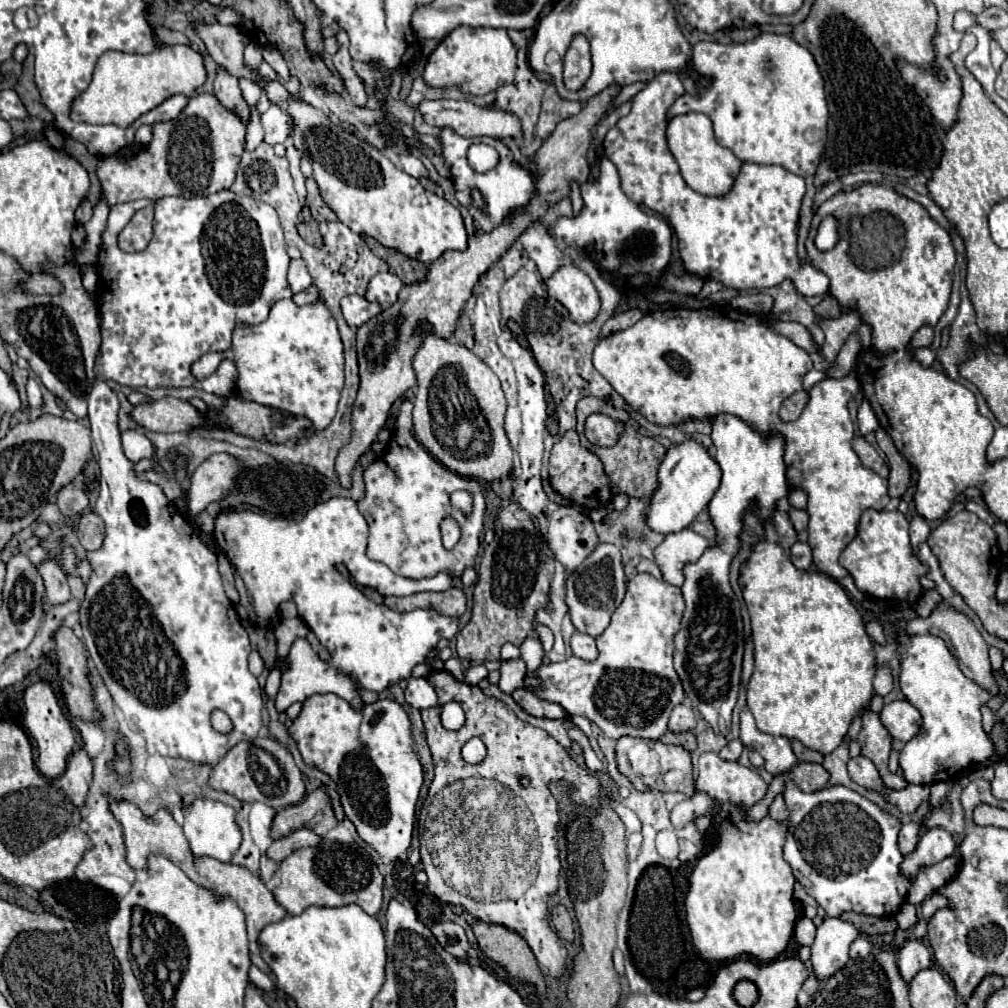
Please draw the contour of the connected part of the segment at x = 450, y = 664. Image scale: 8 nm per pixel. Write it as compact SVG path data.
M452 657L444 663L444 671L448 671L450 675L454 675L458 681L464 681L464 671L462 671L462 665L460 665L460 659Z

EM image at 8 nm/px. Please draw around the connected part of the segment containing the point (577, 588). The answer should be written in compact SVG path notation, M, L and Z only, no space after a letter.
M602 543L566 579L564 601L568 605L572 625L582 633L598 637L610 625L612 613L622 603L624 593L626 593L626 577L624 577L620 551L614 545Z

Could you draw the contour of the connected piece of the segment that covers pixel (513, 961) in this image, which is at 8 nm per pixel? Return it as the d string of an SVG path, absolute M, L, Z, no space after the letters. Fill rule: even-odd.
M476 919L474 935L478 939L480 949L500 963L512 977L518 977L520 981L528 981L538 987L538 995L544 995L544 975L538 967L538 961L528 947L528 943L512 929L496 923L486 923Z

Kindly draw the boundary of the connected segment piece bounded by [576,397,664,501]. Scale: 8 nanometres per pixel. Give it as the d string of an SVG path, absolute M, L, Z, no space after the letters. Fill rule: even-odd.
M584 397L584 399L578 401L576 415L578 415L578 427L576 427L576 431L578 431L578 435L580 435L580 443L582 443L586 449L590 449L590 451L602 461L604 473L606 473L608 479L610 479L612 493L614 493L614 495L624 493L624 495L638 497L638 499L642 499L642 501L648 501L648 497L650 497L652 491L656 489L656 481L658 481L658 479L656 479L656 473L658 473L660 461L664 459L664 447L662 447L656 439L640 435L640 433L636 431L636 429L638 429L636 421L634 421L624 409L614 409L612 403L608 403L608 401L600 401L600 399L596 399L596 397ZM592 413L602 413L602 415L614 419L614 421L624 423L624 433L622 433L622 437L620 437L620 441L618 441L616 445L612 445L612 447L596 447L596 445L592 445L592 443L584 437L584 421L586 421L588 415L592 415Z

